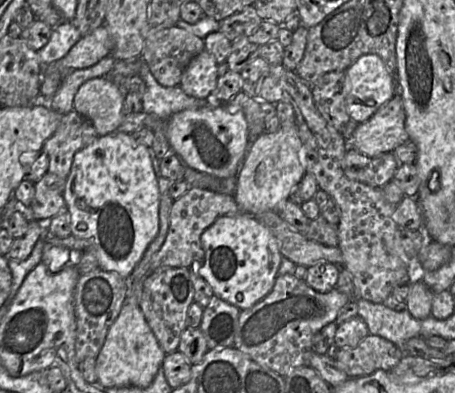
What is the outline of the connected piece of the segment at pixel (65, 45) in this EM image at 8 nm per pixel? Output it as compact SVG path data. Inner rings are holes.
M63 21L54 27L48 43L37 51L41 65L49 65L62 59L82 36L72 22Z

